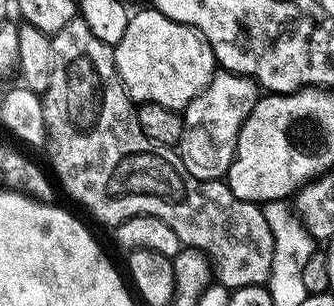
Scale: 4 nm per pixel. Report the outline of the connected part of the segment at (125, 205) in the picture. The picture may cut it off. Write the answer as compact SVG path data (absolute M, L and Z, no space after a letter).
M83 18L69 21L50 42L56 59L51 83L41 98L49 136L45 152L51 158L50 170L58 186L62 190L64 187L97 222L108 223L111 229L134 215L152 215L165 221L177 233L184 248L198 247L209 253L214 278L230 289L266 284L273 265L273 233L269 233L269 221L265 221L262 206L241 201L227 188L226 182L200 181L193 177L175 147L166 147L149 138L145 129L141 129L136 104L128 97L115 68L114 50L105 41L93 37Z

